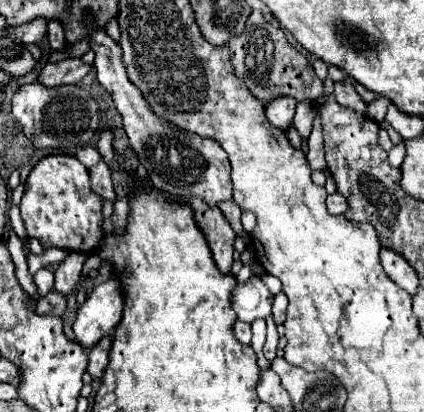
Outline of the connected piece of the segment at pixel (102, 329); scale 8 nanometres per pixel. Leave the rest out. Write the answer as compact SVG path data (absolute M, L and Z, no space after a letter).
M109 279L93 289L93 293L79 305L73 331L83 349L93 349L101 337L111 335L121 321L123 295L119 279Z

